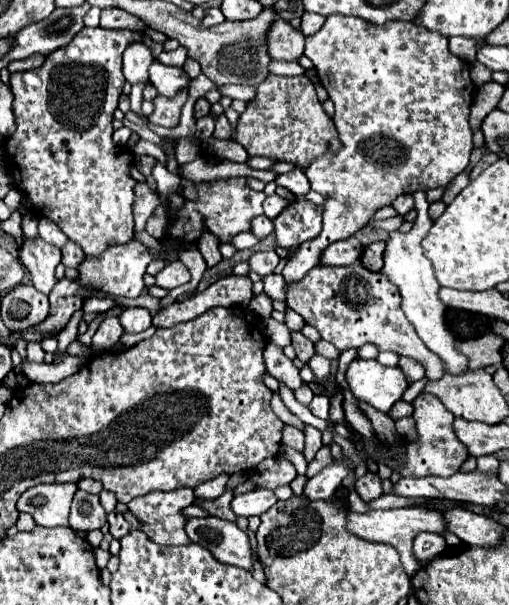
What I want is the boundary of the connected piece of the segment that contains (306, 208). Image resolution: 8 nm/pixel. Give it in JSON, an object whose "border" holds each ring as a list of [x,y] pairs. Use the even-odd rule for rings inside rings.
{"border":[[[298,197],[288,209],[274,219],[274,233],[280,247],[298,247],[300,243],[318,237],[322,229],[322,207]]]}

